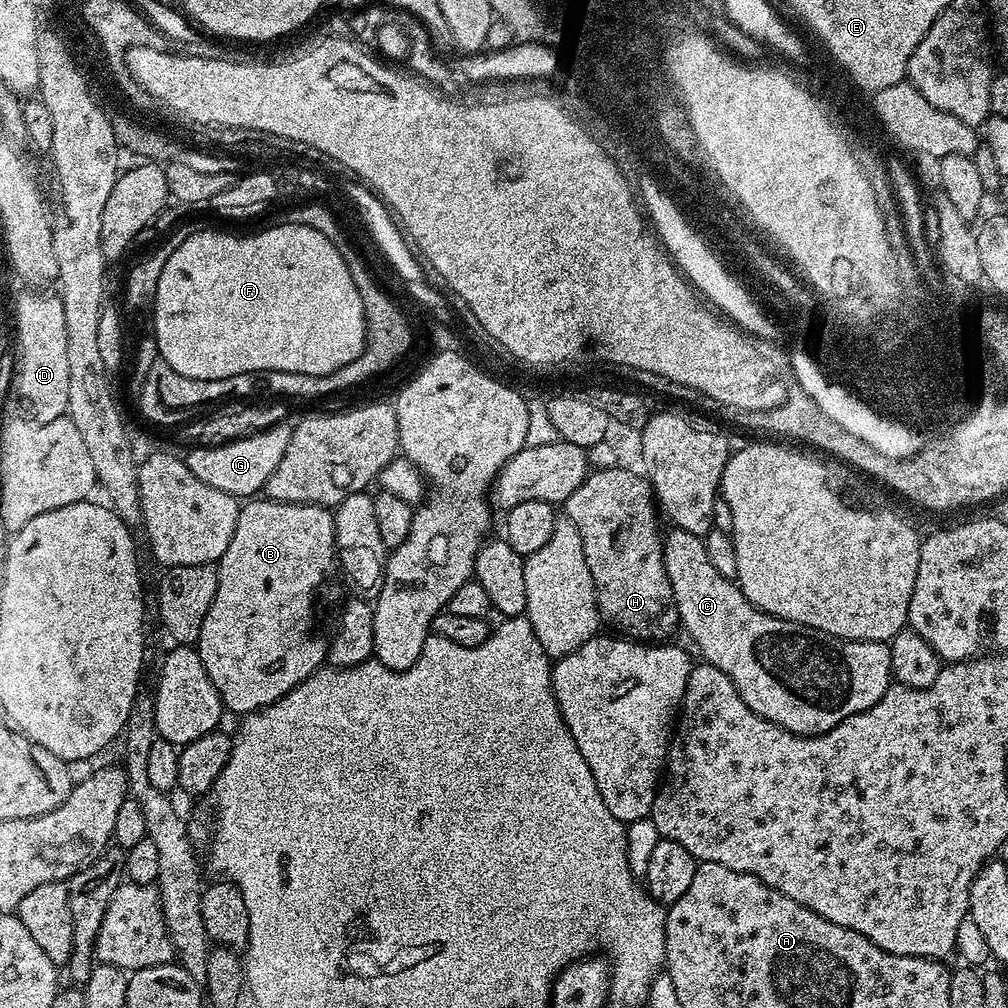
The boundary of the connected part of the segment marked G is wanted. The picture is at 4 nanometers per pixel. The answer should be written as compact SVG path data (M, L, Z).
M283 422L262 432L253 432L251 436L227 441L224 444L193 446L188 456L186 455L190 474L194 474L194 478L200 479L201 482L206 482L206 486L214 486L214 490L222 490L237 498L255 497L263 489L270 474L274 474L278 462L282 462L282 454L286 454L292 430L291 423Z

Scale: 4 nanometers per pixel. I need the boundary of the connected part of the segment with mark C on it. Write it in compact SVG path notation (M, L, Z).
M672 528L669 533L669 536L667 533L663 537L664 565L666 566L666 574L670 578L670 586L674 590L674 602L680 615L680 624L692 635L697 650L704 655L701 657L707 663L718 666L718 670L722 670L722 674L726 674L726 678L730 678L730 682L734 682L742 702L746 702L746 706L750 706L750 710L754 710L754 714L782 726L787 732L792 732L796 736L820 736L834 726L838 726L838 722L842 722L859 712L870 710L870 706L874 706L874 702L878 702L878 698L882 698L882 694L886 694L888 685L893 683L894 680L892 677L891 650L887 643L878 640L840 640L837 636L827 636L826 633L813 628L807 628L801 624L795 624L789 620L774 618L770 614L766 614L761 608L755 608L744 597L744 591L736 580L726 578L722 574L718 574L718 570L714 570L714 565L710 562L710 554L706 554L706 546L701 537L690 534L681 528Z

